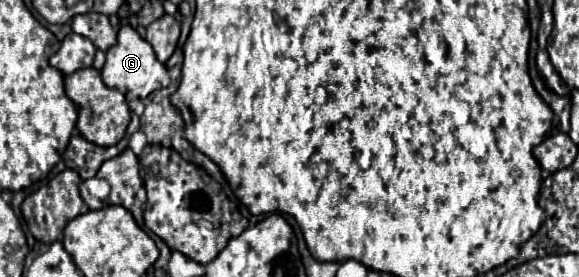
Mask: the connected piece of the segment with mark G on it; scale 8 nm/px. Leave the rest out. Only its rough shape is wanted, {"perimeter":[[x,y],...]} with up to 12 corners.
{"perimeter":[[128,25],[102,79],[128,101],[170,85],[152,47]]}

